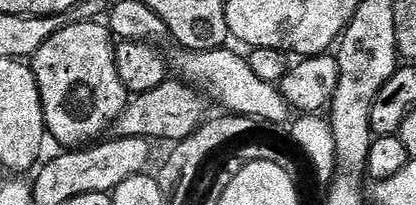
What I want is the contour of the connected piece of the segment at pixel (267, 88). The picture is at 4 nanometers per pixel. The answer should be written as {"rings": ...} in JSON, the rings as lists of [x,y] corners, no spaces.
{"rings":[[[226,47],[215,51],[177,51],[173,61],[171,57],[172,72],[186,85],[200,89],[206,98],[214,97],[225,108],[222,110],[226,114],[256,117],[258,122],[270,121],[273,125],[281,125],[285,120],[288,122],[291,110],[280,88],[271,83],[263,83],[263,79],[258,79],[255,71],[251,71],[248,60],[232,53],[231,49]]]}

